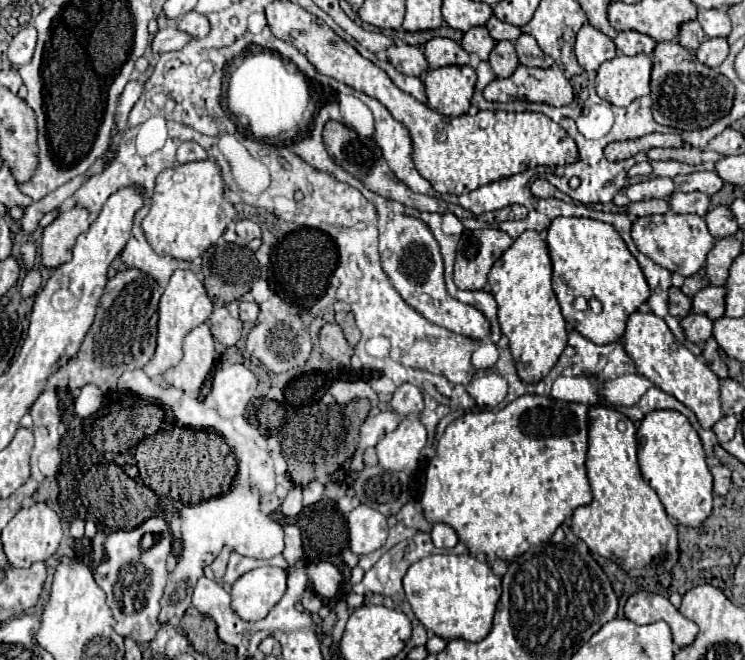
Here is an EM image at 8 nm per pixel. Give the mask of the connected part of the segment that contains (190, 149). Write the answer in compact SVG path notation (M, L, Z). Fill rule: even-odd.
M188 141L188 143L182 143L182 145L178 147L176 159L178 159L178 163L200 161L200 159L206 159L206 149L200 147L200 145L194 143L194 141Z

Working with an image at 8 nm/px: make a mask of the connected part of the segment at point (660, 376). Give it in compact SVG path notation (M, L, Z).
M634 311L628 317L622 345L628 357L634 361L636 371L646 379L650 379L652 385L674 395L680 403L692 409L704 429L712 429L712 425L722 417L720 379L708 369L708 365L702 359L692 355L680 341L674 339L664 319L656 317L654 313Z

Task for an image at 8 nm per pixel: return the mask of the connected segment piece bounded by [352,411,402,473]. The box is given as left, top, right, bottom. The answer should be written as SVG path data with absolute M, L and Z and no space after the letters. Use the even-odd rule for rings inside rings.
M382 411L374 417L368 417L360 429L360 443L356 447L356 453L352 457L352 471L360 473L364 469L362 465L362 453L366 447L374 447L388 431L396 429L402 421L402 415L394 413L394 411Z

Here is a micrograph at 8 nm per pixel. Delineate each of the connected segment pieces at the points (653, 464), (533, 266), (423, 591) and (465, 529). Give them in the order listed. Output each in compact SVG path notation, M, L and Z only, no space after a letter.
M670 409L650 411L640 421L636 439L640 473L660 497L666 513L680 525L700 527L712 513L712 473L708 473L700 437L692 429L688 417Z
M524 231L488 273L492 295L498 303L498 323L514 357L522 383L542 381L566 347L566 323L552 291L552 263L546 241L536 231Z
M430 555L414 565L404 575L404 593L416 615L416 619L434 635L448 639L466 639L466 641L482 641L490 627L496 611L496 603L500 599L500 577L496 577L486 561L478 561L474 555Z
M524 395L524 397L514 399L500 411L480 411L480 413L466 413L466 415L458 417L454 423L450 423L446 427L444 437L440 437L440 441L438 441L436 455L430 459L428 469L426 469L426 483L424 483L424 491L420 497L426 521L450 525L458 533L458 539L470 549L470 553L486 555L488 563L492 563L494 559L512 561L514 557L526 553L532 543L540 545L540 543L550 541L554 531L564 523L566 517L570 517L574 513L576 507L588 505L592 501L590 483L586 479L586 467L584 467L586 449L588 449L588 409L590 407L582 405L582 403L564 403L564 401L552 401L542 395Z

